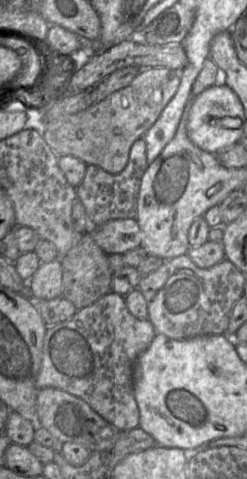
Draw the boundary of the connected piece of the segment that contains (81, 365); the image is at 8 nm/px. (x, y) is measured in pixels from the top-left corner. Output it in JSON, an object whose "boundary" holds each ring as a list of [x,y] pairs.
{"boundary":[[[108,292],[91,305],[79,309],[69,320],[47,327],[36,388],[64,390],[86,401],[94,411],[121,431],[134,429],[139,426],[140,419],[134,391],[134,365],[156,334],[148,318],[138,319],[129,311],[124,295]]]}

